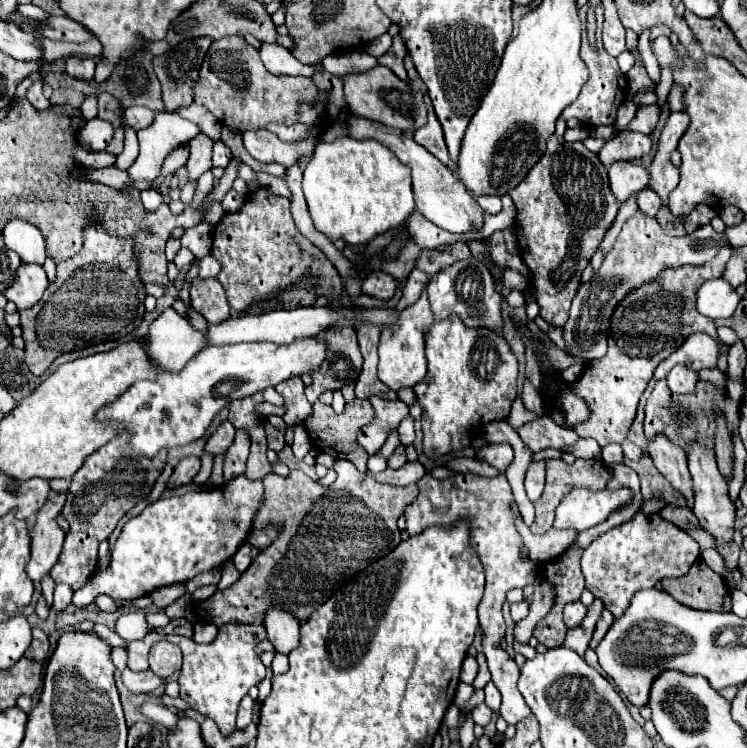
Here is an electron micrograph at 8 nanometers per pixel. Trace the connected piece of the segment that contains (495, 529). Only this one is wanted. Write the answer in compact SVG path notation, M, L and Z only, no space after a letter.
M456 473L444 480L433 478L426 474L417 482L419 494L417 500L405 510L407 518L407 532L409 536L421 534L429 526L443 526L449 528L457 520L469 520L469 542L473 550L477 552L483 570L485 570L485 594L479 604L479 626L483 632L483 654L487 658L487 668L491 672L493 684L499 688L503 696L501 704L501 716L507 720L507 724L517 724L523 718L531 714L529 706L525 704L523 696L517 690L519 680L519 668L515 660L509 658L509 654L501 648L501 642L505 638L505 622L501 614L501 606L505 602L505 594L511 588L523 588L525 584L533 584L537 578L537 564L531 560L523 560L519 550L523 546L523 540L519 532L515 530L515 518L519 514L515 498L511 494L511 486L505 476L490 478L471 473Z

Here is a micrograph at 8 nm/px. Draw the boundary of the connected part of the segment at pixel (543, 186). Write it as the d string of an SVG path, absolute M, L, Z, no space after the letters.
M553 134L549 136L545 156L509 196L517 208L519 256L531 270L539 314L553 326L563 326L581 284L581 272L619 212L619 204L609 188L607 168L581 142L565 142Z

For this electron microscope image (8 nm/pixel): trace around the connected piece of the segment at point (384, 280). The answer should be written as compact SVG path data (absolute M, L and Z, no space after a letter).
M375 270L363 280L361 290L363 290L363 294L385 302L385 300L393 298L393 294L397 290L397 282L389 274L385 274L383 270Z

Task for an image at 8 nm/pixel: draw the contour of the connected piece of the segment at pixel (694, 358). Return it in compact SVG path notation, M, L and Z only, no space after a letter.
M693 334L685 340L685 344L681 344L681 348L677 348L667 360L663 360L657 370L655 370L655 380L661 380L669 374L669 370L675 364L685 364L691 366L693 370L701 370L701 368L715 368L717 364L717 344L705 336L705 334Z

